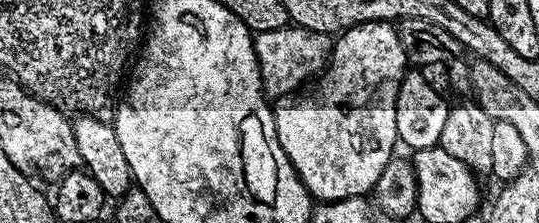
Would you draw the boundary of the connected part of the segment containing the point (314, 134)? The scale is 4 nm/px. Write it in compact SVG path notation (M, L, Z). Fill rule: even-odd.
M385 20L361 22L349 27L334 41L329 61L319 78L317 95L309 103L289 96L276 99L273 119L277 139L314 199L322 203L338 202L344 198L360 198L372 191L379 180L379 172L383 172L390 158L394 157L393 145L399 142L395 108L399 84L406 73L405 49L396 29Z

